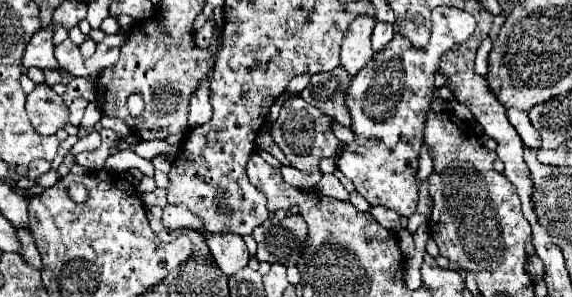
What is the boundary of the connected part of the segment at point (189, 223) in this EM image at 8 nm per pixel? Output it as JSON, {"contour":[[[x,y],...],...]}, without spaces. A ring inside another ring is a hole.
{"contour":[[[168,205],[168,207],[164,209],[162,221],[164,221],[164,225],[166,225],[168,229],[188,227],[188,229],[200,231],[200,219],[198,219],[198,217],[192,217],[192,213],[188,211],[186,205]]]}

